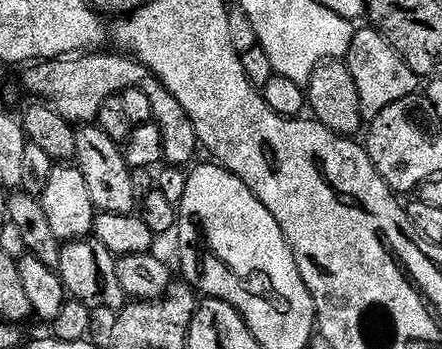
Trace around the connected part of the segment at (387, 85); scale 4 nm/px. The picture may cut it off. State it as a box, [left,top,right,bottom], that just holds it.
[346,26,418,122]

